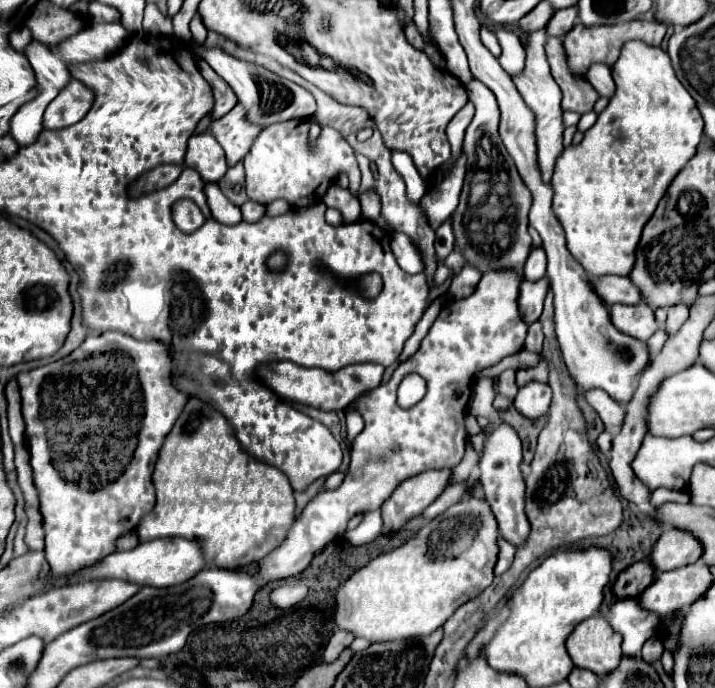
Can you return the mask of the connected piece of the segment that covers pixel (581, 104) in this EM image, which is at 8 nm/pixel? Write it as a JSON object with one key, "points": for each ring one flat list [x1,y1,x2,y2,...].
{"points":[[552,37,550,43,550,57,554,55,554,63,551,66,552,77,558,83,558,87,562,89,562,109,564,111,576,111,576,113,588,113,594,109,594,103,598,99,598,93,594,91,594,87,584,79,576,79,570,75,568,67,564,65,564,49,562,49,562,41,558,37]]}

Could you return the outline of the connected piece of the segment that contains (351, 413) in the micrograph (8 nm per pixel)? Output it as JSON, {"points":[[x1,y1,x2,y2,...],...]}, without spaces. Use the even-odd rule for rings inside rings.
{"points":[[353,409,347,410,346,427,346,439,352,442,364,428,364,420,357,411,354,411]]}

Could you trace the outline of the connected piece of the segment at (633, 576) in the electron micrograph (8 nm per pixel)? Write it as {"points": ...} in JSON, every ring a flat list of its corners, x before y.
{"points":[[640,561,624,569,612,585,612,593,618,599,630,599,632,595,640,595,652,583,652,565,648,561]]}

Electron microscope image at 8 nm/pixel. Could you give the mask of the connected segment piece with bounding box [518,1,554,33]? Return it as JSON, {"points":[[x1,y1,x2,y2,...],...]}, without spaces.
{"points":[[540,1,528,15,524,15,524,19,518,21,518,27,522,33,532,33,532,31,544,29,546,23,550,21,552,13,554,13,554,9,550,7,550,3]]}

